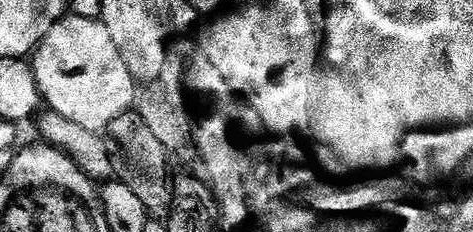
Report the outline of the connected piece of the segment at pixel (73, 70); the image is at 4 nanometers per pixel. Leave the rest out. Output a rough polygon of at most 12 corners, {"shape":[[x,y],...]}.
{"shape":[[67,16],[32,55],[43,103],[95,132],[136,102],[108,28]]}

